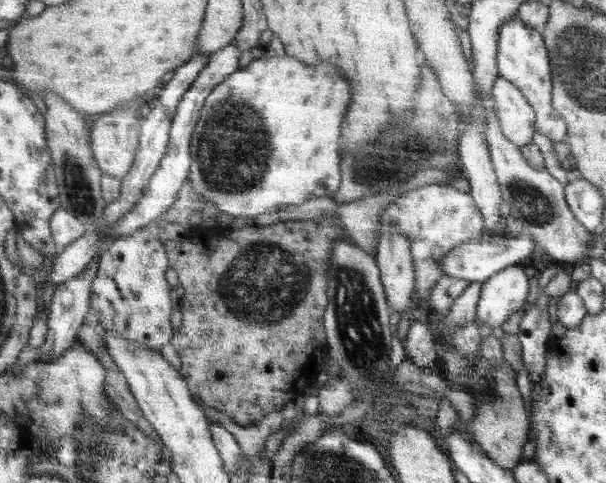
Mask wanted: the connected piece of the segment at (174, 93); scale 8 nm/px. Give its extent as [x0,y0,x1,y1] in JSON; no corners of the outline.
[159,57,211,121]

